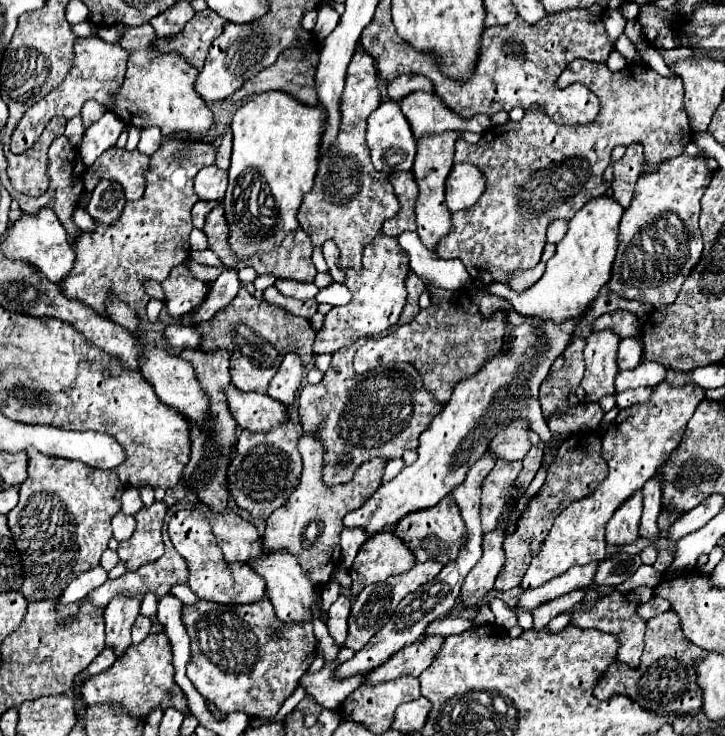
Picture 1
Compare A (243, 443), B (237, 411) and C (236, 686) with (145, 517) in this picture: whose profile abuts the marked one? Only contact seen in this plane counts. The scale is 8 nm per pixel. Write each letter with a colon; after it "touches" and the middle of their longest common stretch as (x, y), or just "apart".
A: apart
B: apart
C: apart

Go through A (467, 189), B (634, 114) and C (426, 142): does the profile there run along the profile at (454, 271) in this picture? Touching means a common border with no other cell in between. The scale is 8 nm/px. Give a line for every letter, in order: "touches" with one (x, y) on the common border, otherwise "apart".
A: apart
B: touches (455, 258)
C: touches (424, 243)

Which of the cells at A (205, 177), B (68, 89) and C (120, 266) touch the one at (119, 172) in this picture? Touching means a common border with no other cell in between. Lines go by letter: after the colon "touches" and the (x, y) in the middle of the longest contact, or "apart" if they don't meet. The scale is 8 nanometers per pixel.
A: apart
B: apart
C: touches (144, 182)

